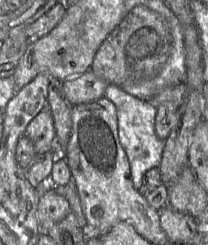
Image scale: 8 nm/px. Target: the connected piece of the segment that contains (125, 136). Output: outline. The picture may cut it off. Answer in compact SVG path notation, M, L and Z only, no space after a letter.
M108 85L104 97L112 101L116 107L119 141L130 163L134 187L139 189L144 174L151 168L159 167L164 150L165 141L157 136L155 130L157 107L154 103L138 99L116 85Z

